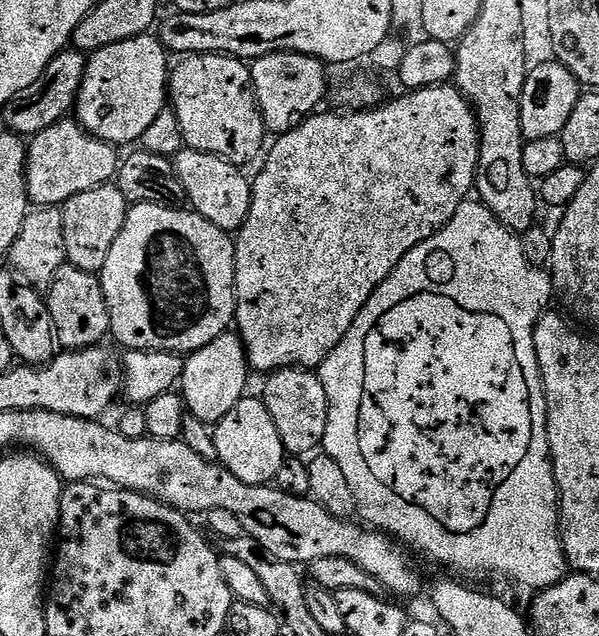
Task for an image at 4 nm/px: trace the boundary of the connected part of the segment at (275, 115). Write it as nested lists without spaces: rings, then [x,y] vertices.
[[[275,51],[261,59],[253,59],[252,88],[262,113],[265,132],[279,137],[287,131],[293,131],[300,126],[324,99],[328,91],[329,68],[313,55],[303,55],[293,51]]]

